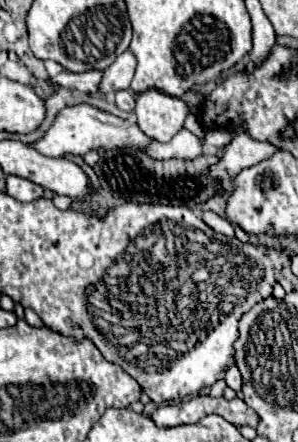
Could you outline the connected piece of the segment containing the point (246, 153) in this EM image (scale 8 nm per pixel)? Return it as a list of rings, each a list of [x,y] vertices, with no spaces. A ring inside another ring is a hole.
[[[237,133],[219,151],[219,161],[209,167],[209,177],[221,183],[229,183],[241,169],[251,167],[277,151],[271,143],[253,141],[247,133]]]

